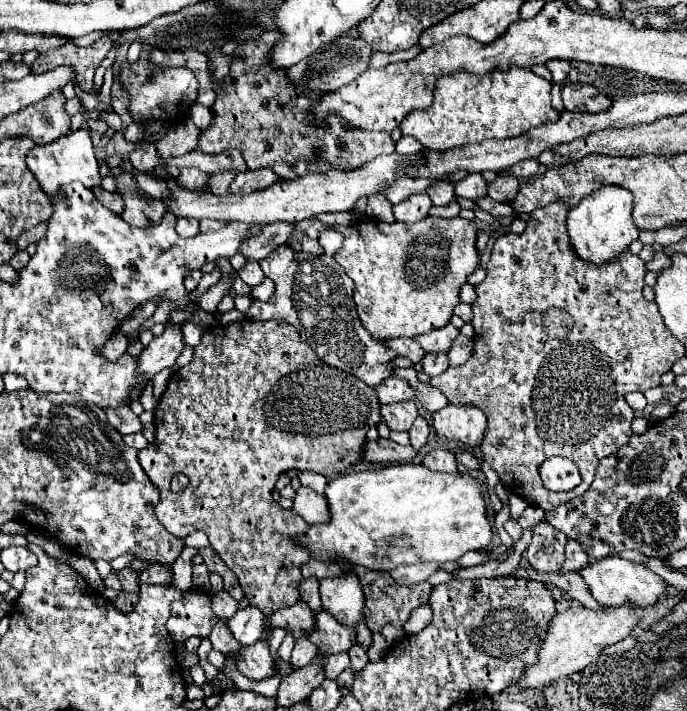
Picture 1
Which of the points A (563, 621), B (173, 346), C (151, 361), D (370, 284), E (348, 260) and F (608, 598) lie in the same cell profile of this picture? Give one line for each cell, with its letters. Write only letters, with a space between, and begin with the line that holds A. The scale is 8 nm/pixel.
A
B C
D E
F

